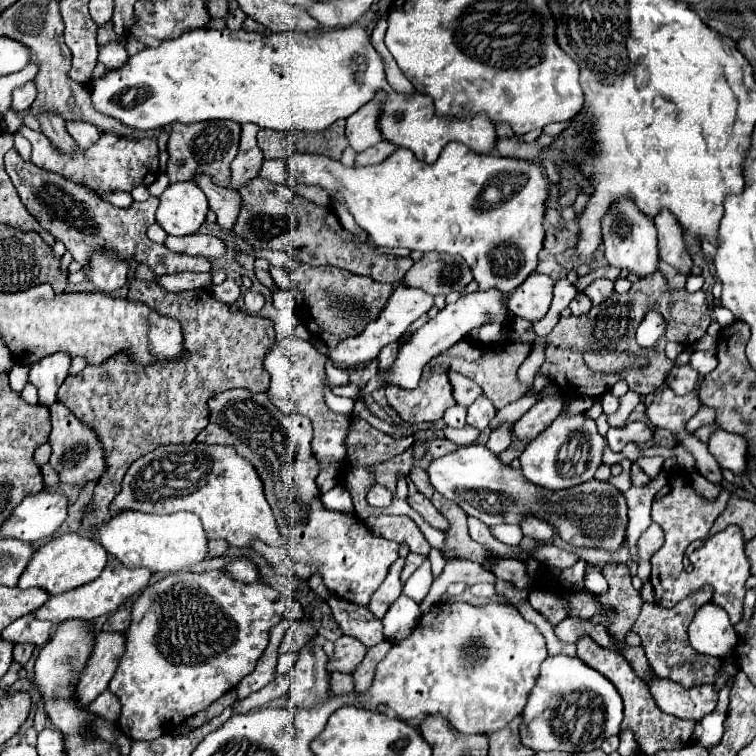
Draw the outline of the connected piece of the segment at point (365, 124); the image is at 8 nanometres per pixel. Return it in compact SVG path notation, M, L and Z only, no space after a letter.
M375 99L361 107L357 113L353 113L349 119L347 119L347 125L345 125L345 135L349 139L349 145L355 153L361 153L373 145L377 145L383 137L377 129L377 119L379 119L379 105L381 103L375 103Z

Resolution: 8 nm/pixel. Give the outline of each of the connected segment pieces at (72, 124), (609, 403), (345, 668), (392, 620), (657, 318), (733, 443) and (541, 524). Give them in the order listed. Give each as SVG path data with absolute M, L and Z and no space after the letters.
M65 121L67 133L79 147L91 147L99 139L99 129L85 121Z
M610 392L605 393L601 397L601 403L602 403L603 411L607 415L611 415L615 413L615 411L617 411L617 409L619 408L619 399L611 395Z
M343 635L335 641L335 653L333 657L327 661L327 671L333 673L333 671L339 671L339 673L353 673L355 667L361 663L361 659L365 657L367 653L367 647L349 637L349 635Z
M401 595L393 603L393 607L389 607L385 617L381 619L383 621L383 629L385 629L385 637L391 643L399 643L401 639L411 635L411 631L415 629L419 617L421 617L419 605L413 599Z
M649 311L637 329L637 343L641 347L651 347L665 333L665 321L657 311Z
M717 429L709 437L709 453L717 459L717 463L723 469L737 473L745 471L745 459L747 459L747 445L741 435L727 433L723 429Z
M527 515L519 527L521 527L523 535L537 539L537 541L547 541L553 537L553 527L549 527L549 523L545 523L543 519L537 519L531 515Z

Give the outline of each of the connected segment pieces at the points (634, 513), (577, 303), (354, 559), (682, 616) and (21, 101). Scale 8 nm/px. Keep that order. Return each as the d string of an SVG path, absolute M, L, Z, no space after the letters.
M663 471L657 479L653 479L649 485L645 487L631 487L627 493L625 493L625 501L627 501L627 517L629 517L629 523L627 523L627 539L631 543L631 551L635 553L637 547L637 539L639 535L651 525L651 503L653 503L653 497L655 493L665 487L665 483L669 481L669 473Z
M577 293L575 299L569 303L569 309L573 315L583 315L591 309L591 299L585 293Z
M245 389L217 393L209 399L209 411L209 425L197 435L195 443L231 445L257 469L277 527L289 545L269 547L257 541L255 551L275 573L297 581L309 581L311 575L319 573L325 587L337 597L365 607L383 583L391 563L399 557L399 545L373 535L359 517L323 507L315 483L319 467L311 453L311 421L303 415L285 417L265 393Z
M701 587L701 591L685 597L681 603L677 603L677 607L671 607L671 609L663 609L657 603L643 605L643 609L633 625L633 631L641 637L641 645L645 649L647 659L649 659L649 665L659 677L667 677L683 687L697 687L697 685L707 685L707 683L715 681L715 675L721 667L721 659L697 653L689 645L689 639L687 639L689 621L693 619L695 611L701 605L711 601L711 597L713 597L713 589Z
M29 81L23 87L17 87L13 91L13 95L11 95L11 109L13 111L27 111L31 107L31 103L35 101L35 97L37 97L35 83Z

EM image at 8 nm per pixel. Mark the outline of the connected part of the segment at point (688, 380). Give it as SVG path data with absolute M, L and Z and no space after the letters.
M675 365L669 375L667 375L667 385L677 393L677 395L685 395L689 391L695 389L697 383L697 371L691 365Z

